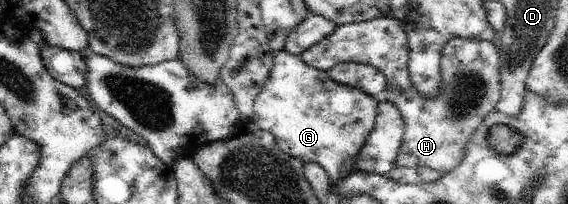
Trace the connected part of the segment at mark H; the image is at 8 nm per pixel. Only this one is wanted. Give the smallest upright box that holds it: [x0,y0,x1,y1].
[300,16,500,176]

